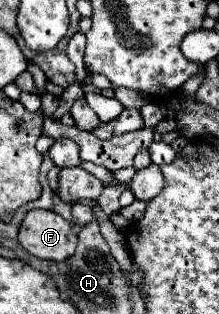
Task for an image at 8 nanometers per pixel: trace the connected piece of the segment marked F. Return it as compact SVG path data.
M32 209L26 213L18 241L32 255L50 261L64 261L76 251L76 237L70 223L54 211Z

